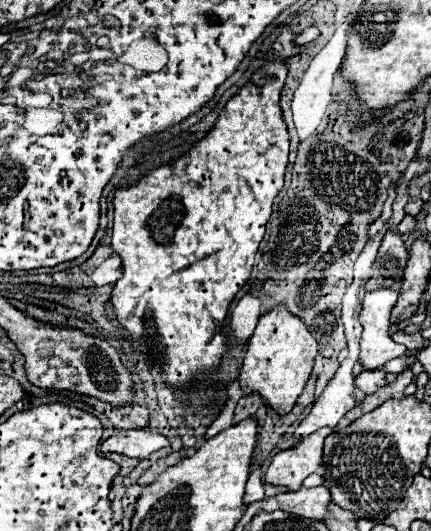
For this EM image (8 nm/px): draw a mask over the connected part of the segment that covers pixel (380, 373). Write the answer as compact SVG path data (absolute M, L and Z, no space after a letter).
M363 370L357 378L355 378L355 384L357 384L357 388L361 388L365 394L373 394L373 392L377 392L381 386L385 386L387 384L387 380L385 380L385 376L387 376L387 372L385 370Z

